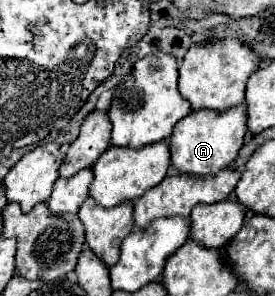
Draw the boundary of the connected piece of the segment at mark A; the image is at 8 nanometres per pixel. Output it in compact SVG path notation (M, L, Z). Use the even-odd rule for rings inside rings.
M245 103L235 105L235 109L227 111L191 111L183 121L179 121L171 133L169 149L171 149L171 165L173 171L193 173L193 175L209 175L227 167L239 153L247 135L247 113Z

